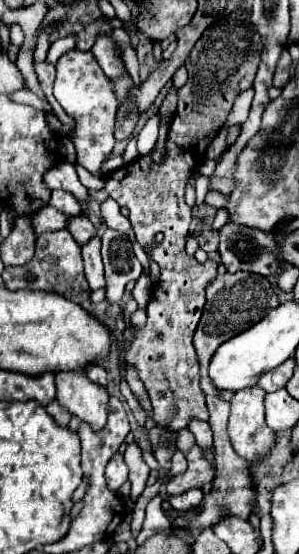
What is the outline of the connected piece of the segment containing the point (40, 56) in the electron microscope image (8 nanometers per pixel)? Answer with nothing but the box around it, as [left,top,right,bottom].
[33,23,58,63]

